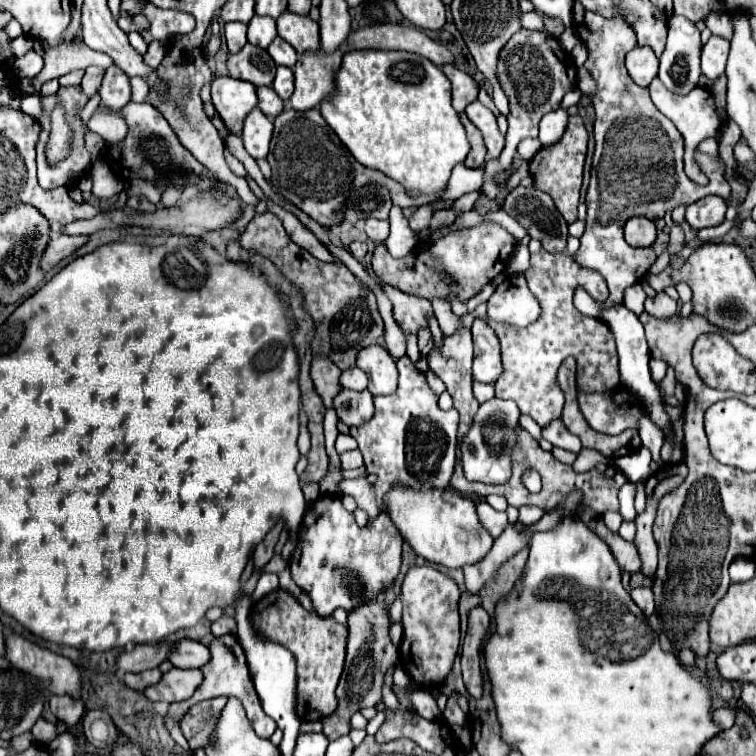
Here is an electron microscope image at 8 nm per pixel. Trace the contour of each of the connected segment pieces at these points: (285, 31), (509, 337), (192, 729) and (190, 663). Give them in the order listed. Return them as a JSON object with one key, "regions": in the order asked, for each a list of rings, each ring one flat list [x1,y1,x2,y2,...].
{"regions":[[[284,12,276,20,276,24,278,24,278,36,284,38,290,46,294,46,298,54,304,54,306,50,318,50,320,48,318,22,314,22,312,18]],[[544,248,530,256,530,270,524,274,528,288,538,298,542,314,536,322,526,328,506,328,488,320,496,330,502,344,502,364,504,374,496,382,496,396,504,400,514,400,522,414,532,416,540,426,550,424,561,417,564,406,564,392,556,380,562,362,572,356,576,360,576,384,582,392,606,392,618,388,618,352,614,346,614,336,610,328,598,320,580,314,572,304,572,294,580,286,588,290,595,299,606,300,609,295,606,280,580,266,574,258,566,254,550,254]],[[226,696,198,702,184,714,184,718,180,720,180,728,192,750,206,748,206,742,210,738,208,734,212,734,222,706,226,706]],[[184,638,176,644,176,648,170,652,168,660,176,668,202,668,206,662,210,662,210,650,208,646]]]}

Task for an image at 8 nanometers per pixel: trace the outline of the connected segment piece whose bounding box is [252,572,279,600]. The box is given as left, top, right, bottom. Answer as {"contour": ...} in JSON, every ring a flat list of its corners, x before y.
{"contour":[[264,572,264,574,260,576,260,580,258,580,258,586,256,586,252,598,254,598,254,600,260,600,262,596,266,596,268,592,272,592,272,590,276,590,276,588,279,588,278,576,276,576,276,574,270,574,270,572]]}

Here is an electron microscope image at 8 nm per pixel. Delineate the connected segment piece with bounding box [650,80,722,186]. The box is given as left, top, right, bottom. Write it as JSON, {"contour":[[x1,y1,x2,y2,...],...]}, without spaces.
{"contour":[[654,80,654,82,650,84,650,96,652,96,656,108,658,108,664,116,668,116,668,118,674,122,674,126,680,130,680,134,682,134,682,138,684,138,684,170,686,170,686,176,688,176,692,182,696,182,696,184,700,184,700,186,706,186,706,184,708,184,708,178,706,174,700,170,700,166,694,162,694,150,696,150,696,146,698,146,704,138,708,138,708,136,716,136,716,138,718,138,718,136,720,136,722,120,718,118,716,104,714,104,714,98,712,98,710,90,706,90,706,88,694,88,690,94,678,96,678,94,672,94,670,90,666,90,666,86,664,86,660,80]]}

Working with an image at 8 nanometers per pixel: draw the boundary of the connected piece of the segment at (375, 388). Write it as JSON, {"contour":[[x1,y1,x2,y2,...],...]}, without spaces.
{"contour":[[368,346,358,352,356,366,368,376,368,390,378,394,392,394,398,388,396,360,382,346]]}

